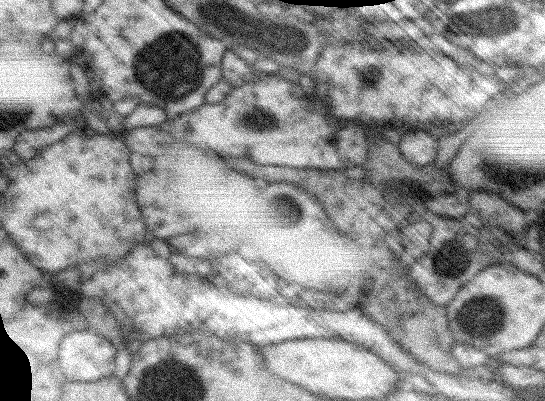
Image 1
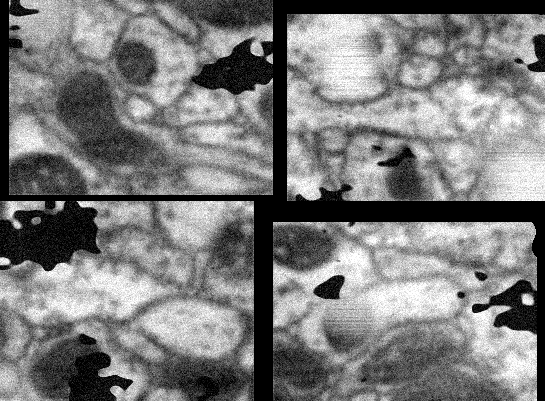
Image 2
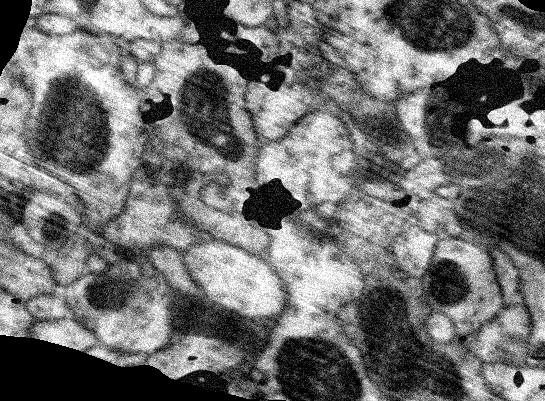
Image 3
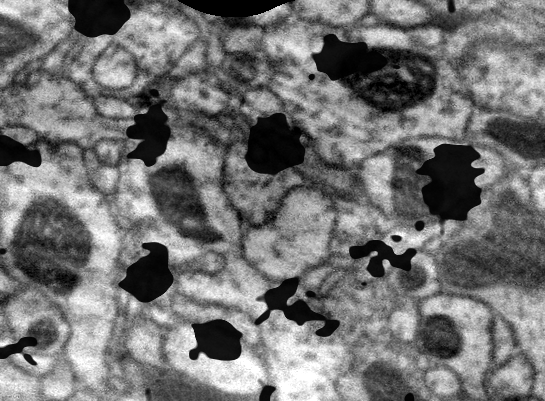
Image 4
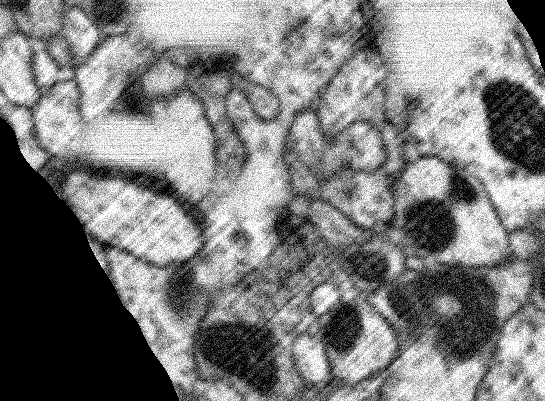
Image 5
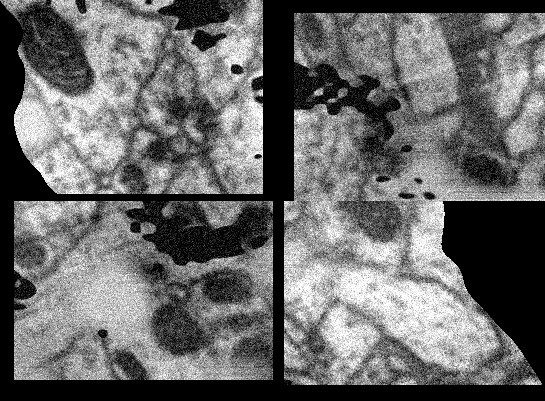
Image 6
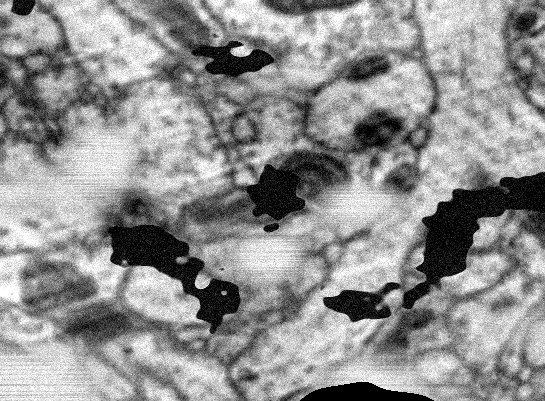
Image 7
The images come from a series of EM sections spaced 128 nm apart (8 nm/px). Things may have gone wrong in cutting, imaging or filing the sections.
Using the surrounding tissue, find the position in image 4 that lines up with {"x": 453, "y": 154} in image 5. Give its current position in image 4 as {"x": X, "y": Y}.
{"x": 368, "y": 141}

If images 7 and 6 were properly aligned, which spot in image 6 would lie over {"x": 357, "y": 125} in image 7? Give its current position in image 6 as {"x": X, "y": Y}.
{"x": 190, "y": 353}

